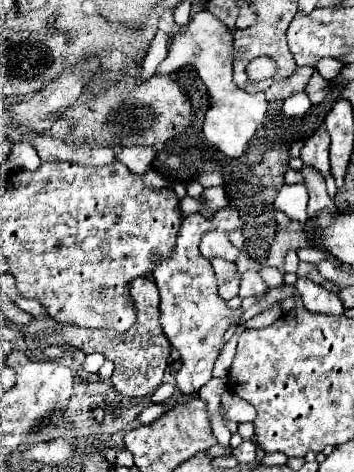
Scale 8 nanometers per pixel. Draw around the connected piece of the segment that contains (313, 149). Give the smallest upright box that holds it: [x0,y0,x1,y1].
[301,127,329,177]

